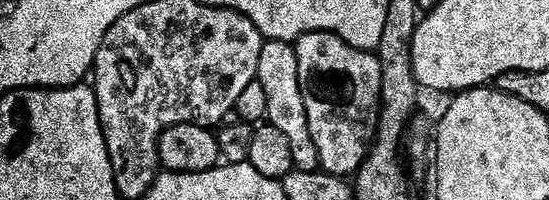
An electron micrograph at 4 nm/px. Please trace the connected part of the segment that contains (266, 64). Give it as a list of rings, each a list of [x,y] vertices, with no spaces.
[[[268,40],[264,43],[259,58],[258,77],[261,86],[265,90],[267,99],[266,119],[285,138],[289,138],[289,150],[293,150],[293,162],[300,172],[317,172],[319,167],[319,151],[317,142],[313,142],[313,134],[309,134],[309,122],[305,114],[305,102],[299,85],[297,74],[297,54],[294,47],[285,40]]]

